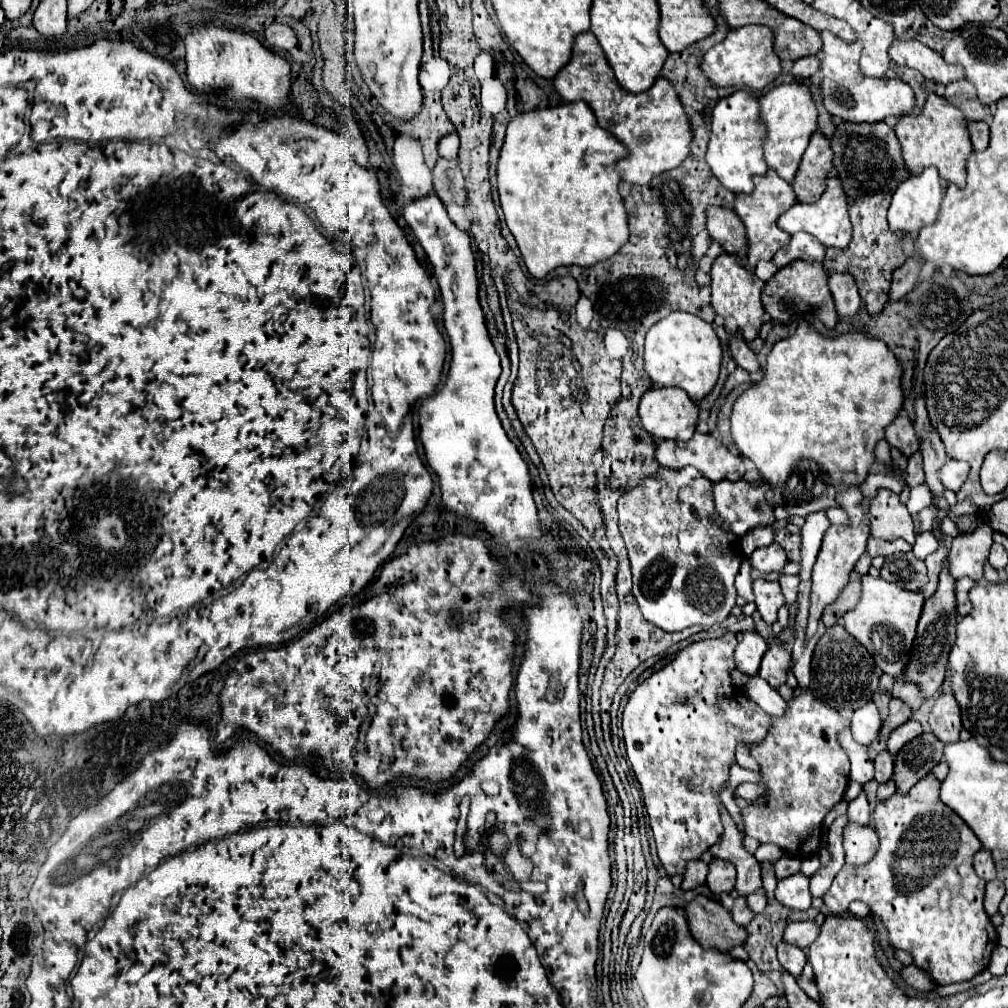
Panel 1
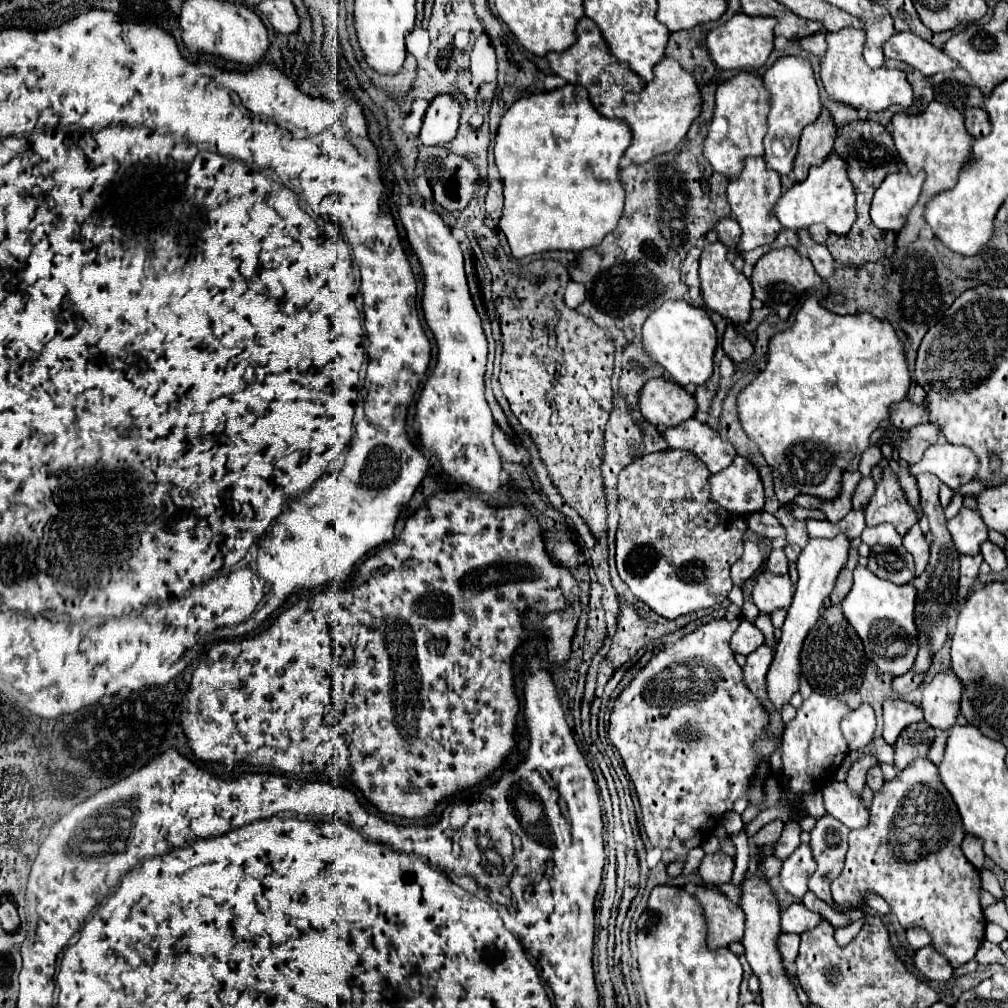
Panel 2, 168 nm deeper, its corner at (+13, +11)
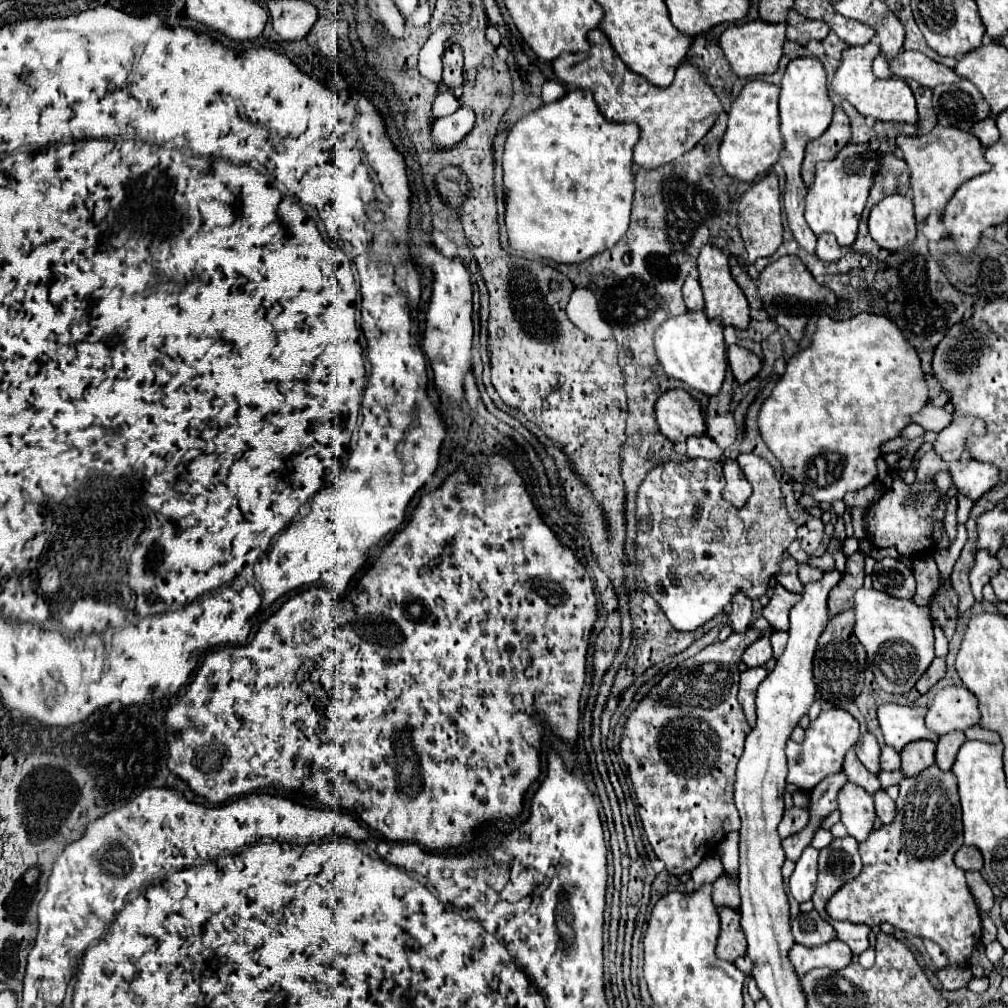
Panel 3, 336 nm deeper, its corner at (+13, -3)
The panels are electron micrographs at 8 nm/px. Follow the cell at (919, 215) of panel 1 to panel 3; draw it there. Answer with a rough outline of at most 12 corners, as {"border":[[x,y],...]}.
{"border":[[886,196],[868,216],[884,250],[916,238],[914,204]]}

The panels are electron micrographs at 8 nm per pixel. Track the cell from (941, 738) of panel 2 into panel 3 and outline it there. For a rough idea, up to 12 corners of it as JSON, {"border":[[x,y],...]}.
{"border":[[950,732],[936,744],[936,766],[950,770],[964,732]]}

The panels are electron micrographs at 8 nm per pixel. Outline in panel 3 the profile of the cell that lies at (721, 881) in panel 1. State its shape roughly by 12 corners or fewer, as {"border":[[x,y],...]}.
{"border":[[722,874],[714,882],[712,898],[716,906],[738,910],[738,880]]}

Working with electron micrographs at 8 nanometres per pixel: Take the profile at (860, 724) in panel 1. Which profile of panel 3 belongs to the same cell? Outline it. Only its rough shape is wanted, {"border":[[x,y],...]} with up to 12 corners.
{"border":[[868,732],[858,740],[858,760],[880,774],[880,746]]}

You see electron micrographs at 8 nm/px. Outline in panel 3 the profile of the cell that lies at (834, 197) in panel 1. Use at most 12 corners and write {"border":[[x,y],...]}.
{"border":[[850,142],[818,162],[804,216],[852,246],[880,152]]}

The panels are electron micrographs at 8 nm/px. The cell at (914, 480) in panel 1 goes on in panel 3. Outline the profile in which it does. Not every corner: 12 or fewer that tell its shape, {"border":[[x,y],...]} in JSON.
{"border":[[958,416],[938,434],[934,450],[958,460],[966,440],[986,432],[980,418]]}

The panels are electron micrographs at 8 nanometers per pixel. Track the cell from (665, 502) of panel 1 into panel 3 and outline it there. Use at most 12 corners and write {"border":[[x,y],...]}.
{"border":[[718,460],[638,490],[640,586],[676,630],[756,600],[796,538],[772,466]]}

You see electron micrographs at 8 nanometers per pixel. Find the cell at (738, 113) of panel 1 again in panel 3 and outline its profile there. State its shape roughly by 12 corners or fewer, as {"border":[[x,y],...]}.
{"border":[[750,80],[736,98],[720,162],[754,182],[778,162],[776,84]]}

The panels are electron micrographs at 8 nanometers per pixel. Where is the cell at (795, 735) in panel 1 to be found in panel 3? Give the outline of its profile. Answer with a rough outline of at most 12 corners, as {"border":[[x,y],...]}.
{"border":[[826,708],[788,742],[788,782],[810,792],[840,772],[858,720]]}

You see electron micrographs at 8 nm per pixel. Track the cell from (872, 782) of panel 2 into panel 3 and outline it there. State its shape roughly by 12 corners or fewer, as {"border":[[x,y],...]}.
{"border":[[884,790],[874,794],[882,824],[896,816],[894,800]]}

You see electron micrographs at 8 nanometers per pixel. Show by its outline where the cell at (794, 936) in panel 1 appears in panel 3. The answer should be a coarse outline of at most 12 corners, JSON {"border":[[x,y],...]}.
{"border":[[816,910],[792,920],[792,934],[804,946],[820,946],[836,936]]}

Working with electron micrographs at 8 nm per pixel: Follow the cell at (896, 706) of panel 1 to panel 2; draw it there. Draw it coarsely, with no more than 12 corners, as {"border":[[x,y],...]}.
{"border":[[908,672],[892,680],[892,692],[910,694],[922,682],[924,674]]}

